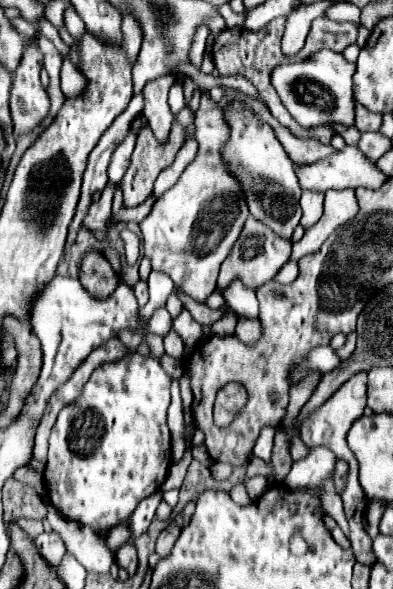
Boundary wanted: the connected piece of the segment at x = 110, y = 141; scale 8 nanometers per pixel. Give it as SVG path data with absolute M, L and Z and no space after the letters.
M136 94L128 108L112 122L112 128L108 128L108 132L104 132L104 136L100 138L100 142L96 144L94 152L88 158L88 166L84 170L84 178L82 178L82 194L80 194L80 202L74 214L74 220L70 224L68 230L68 240L66 240L66 250L72 248L72 244L76 242L78 230L84 226L84 218L88 214L88 208L92 204L92 194L102 190L108 184L108 164L110 164L110 156L114 152L114 148L118 146L118 142L122 140L122 136L128 132L130 122L142 112L144 100L140 94Z

